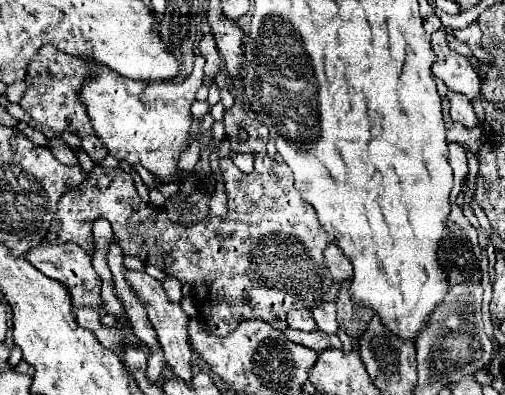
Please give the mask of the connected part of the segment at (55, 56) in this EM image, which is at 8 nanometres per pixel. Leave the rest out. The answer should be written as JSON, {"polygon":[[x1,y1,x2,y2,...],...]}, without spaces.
{"polygon":[[45,45,39,53,37,59,33,59,33,63,29,63,29,71,25,77,27,83,27,91,23,95,23,99,19,101,19,105,33,117,33,121,37,125,47,125,53,131,71,131,75,135,81,137,81,147,87,151,87,155,93,159,95,165,99,165,107,155,107,147,97,139,93,127,91,127,91,119,85,111,85,105,81,103,81,87,83,83,87,83,91,67,95,61,91,59,77,59,77,57,69,57,61,51,57,51,53,45]]}

